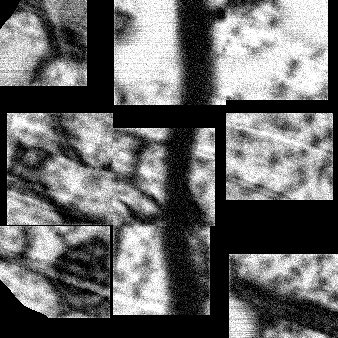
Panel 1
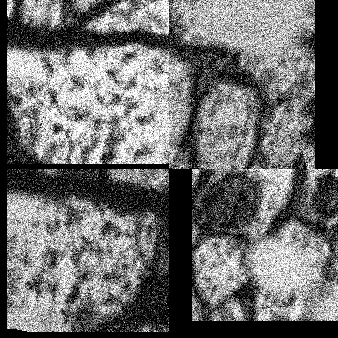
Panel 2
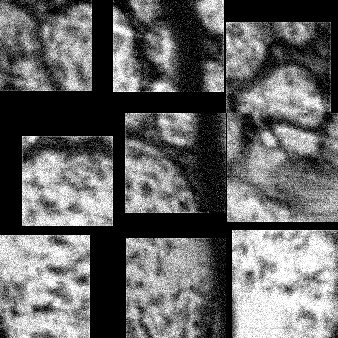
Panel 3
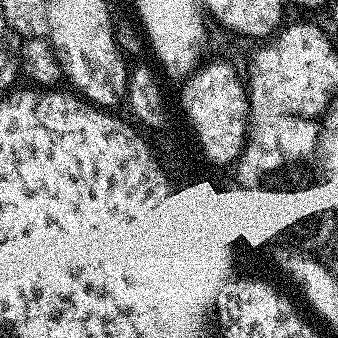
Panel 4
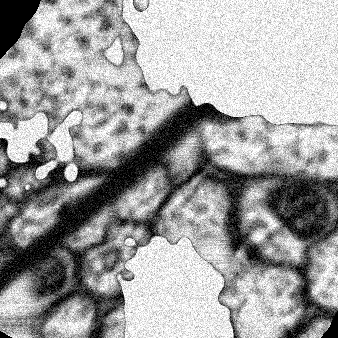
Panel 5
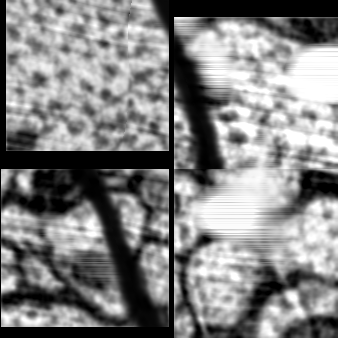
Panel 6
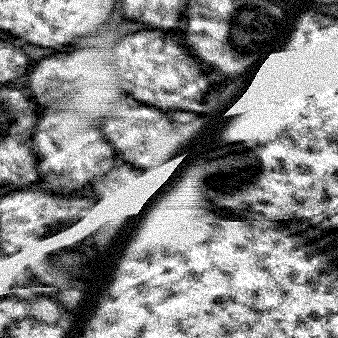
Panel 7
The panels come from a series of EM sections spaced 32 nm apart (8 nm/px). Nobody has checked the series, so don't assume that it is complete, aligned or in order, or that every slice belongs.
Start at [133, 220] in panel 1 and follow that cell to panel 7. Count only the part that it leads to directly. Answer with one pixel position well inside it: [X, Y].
[153, 67]

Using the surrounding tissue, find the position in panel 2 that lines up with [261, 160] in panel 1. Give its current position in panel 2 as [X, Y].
[74, 73]

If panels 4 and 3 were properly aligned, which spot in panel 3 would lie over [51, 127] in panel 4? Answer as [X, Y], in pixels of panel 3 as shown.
[80, 183]

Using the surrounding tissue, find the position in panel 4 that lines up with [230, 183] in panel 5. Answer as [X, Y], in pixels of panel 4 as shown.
[226, 169]

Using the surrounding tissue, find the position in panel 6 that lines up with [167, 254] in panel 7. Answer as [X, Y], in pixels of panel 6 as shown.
[118, 38]

